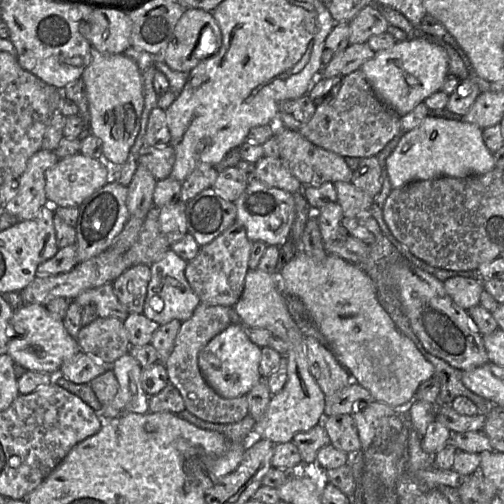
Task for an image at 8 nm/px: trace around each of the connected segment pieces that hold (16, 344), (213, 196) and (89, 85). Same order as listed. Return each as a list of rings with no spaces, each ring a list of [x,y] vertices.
[[[24,304],[15,309],[10,320],[11,338],[7,354],[26,370],[57,375],[61,366],[73,359],[81,350],[77,339],[63,326],[63,319],[55,317],[41,304]]]
[[[213,188],[188,201],[185,213],[187,231],[200,247],[209,244],[237,220],[235,204],[218,196]]]
[[[91,48],[91,62],[81,75],[90,114],[90,133],[102,142],[103,160],[116,168],[127,160],[140,130],[144,108],[143,80],[136,62],[121,54],[104,54]]]

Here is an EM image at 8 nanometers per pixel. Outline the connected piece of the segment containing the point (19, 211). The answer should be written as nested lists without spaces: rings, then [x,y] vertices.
[[[39,150],[27,162],[19,181],[17,192],[3,211],[16,216],[20,221],[33,219],[48,203],[45,185],[46,171],[58,162],[53,151]]]

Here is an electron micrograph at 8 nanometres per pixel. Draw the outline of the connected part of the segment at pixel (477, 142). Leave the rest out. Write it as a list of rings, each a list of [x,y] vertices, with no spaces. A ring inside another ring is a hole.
[[[426,116],[413,130],[406,132],[386,159],[392,189],[413,181],[437,177],[464,178],[485,174],[496,167],[493,153],[486,147],[482,129],[462,120]]]

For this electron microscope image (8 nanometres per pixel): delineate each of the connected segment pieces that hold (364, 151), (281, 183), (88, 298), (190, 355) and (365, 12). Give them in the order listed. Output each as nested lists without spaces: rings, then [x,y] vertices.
[[[361,69],[345,76],[337,95],[316,107],[313,117],[299,133],[314,145],[342,157],[376,156],[401,131],[401,117],[374,93]]]
[[[262,157],[255,163],[255,178],[269,187],[282,189],[291,194],[300,192],[303,184],[291,174],[286,162],[278,158]]]
[[[112,283],[87,289],[81,292],[74,301],[82,308],[86,305],[95,306],[99,317],[115,317],[124,321],[130,314],[118,300]]]
[[[201,302],[193,315],[182,322],[173,350],[164,364],[169,382],[180,392],[184,400],[185,409],[196,417],[211,423],[235,423],[242,420],[249,413],[246,396],[237,398],[219,396],[206,382],[198,366],[199,352],[230,324],[230,307],[207,305]]]
[[[368,3],[349,21],[349,26],[349,43],[359,44],[367,42],[372,36],[386,32],[389,23],[377,5]]]

